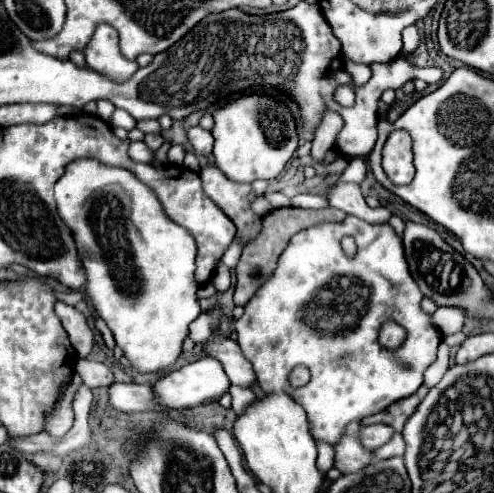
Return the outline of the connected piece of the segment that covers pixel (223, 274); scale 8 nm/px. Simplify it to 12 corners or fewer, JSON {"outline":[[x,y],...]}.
{"outline":[[219,261],[212,279],[218,292],[231,285],[231,271]]}

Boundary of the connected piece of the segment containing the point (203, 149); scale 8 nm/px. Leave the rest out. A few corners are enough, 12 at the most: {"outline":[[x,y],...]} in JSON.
{"outline":[[200,126],[188,130],[198,156],[212,152],[212,134]]}

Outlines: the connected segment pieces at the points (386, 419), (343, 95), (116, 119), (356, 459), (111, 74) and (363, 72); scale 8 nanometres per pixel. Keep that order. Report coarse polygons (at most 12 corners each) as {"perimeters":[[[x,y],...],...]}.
{"perimeters":[[[420,386],[412,396],[366,416],[360,424],[388,424],[396,432],[428,394]],[[340,85],[334,98],[342,106],[351,106],[355,101],[354,89]],[[116,108],[109,123],[130,131],[137,122],[125,110]],[[350,422],[334,446],[334,466],[358,472],[372,452],[358,442],[360,424]],[[98,24],[84,50],[86,64],[112,82],[138,70],[118,50],[118,32]],[[346,62],[346,72],[356,86],[364,86],[372,76],[364,64]]]}

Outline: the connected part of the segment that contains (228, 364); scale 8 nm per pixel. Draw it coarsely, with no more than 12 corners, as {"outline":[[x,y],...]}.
{"outline":[[222,310],[190,324],[190,338],[222,362],[232,384],[256,382],[252,364],[218,330]]}

